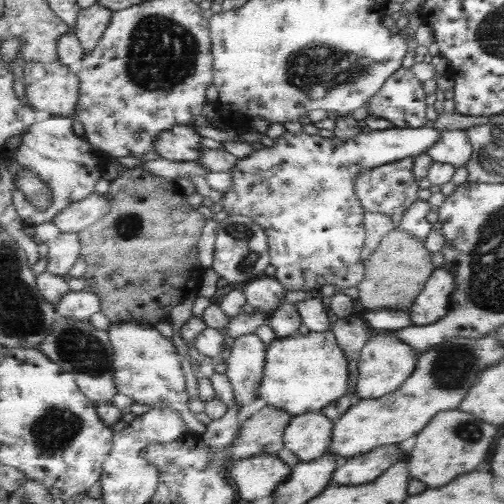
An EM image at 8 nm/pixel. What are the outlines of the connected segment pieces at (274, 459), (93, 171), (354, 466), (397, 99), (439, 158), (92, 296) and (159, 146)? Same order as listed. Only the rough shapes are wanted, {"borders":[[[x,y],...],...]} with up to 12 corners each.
{"borders":[[[276,454],[232,462],[239,499],[273,495],[292,468]],[[52,115],[14,142],[9,171],[32,170],[53,202],[39,210],[15,188],[23,222],[55,220],[95,193],[110,157]],[[401,443],[342,460],[335,484],[373,482],[389,466],[409,461]],[[400,68],[367,103],[395,127],[421,128],[424,96]],[[444,130],[425,153],[465,167],[473,156],[466,130]],[[93,291],[69,292],[55,305],[62,317],[89,320],[102,312]],[[192,125],[159,133],[154,146],[163,158],[193,162],[205,150]]]}

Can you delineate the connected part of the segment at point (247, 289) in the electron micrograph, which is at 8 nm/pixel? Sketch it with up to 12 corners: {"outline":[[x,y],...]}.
{"outline":[[273,277],[241,287],[255,310],[273,310],[286,287]]}

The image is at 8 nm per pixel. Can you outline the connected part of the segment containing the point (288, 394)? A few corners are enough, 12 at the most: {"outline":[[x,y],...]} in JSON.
{"outline":[[333,330],[268,346],[258,396],[295,415],[349,394]]}

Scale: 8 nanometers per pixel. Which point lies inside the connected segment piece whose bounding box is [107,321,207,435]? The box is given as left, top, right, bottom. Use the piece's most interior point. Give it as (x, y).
(148, 370)

